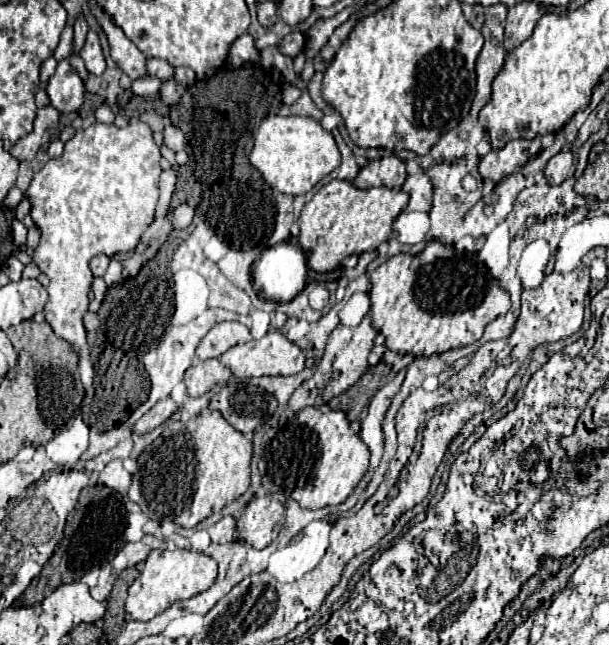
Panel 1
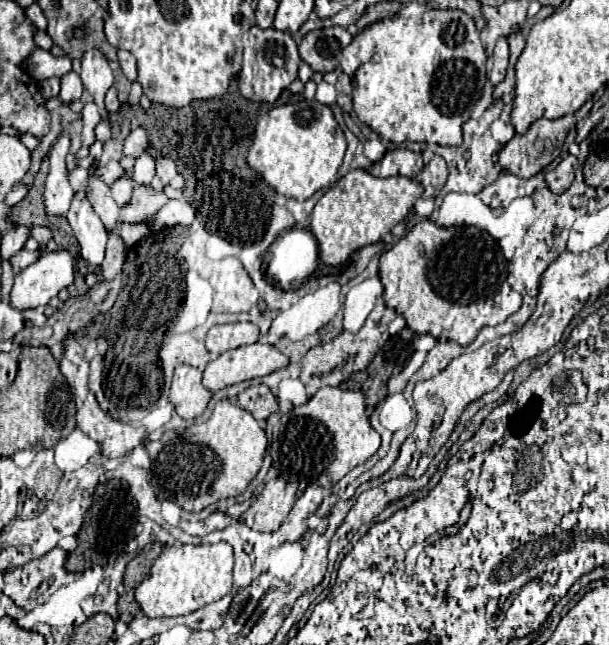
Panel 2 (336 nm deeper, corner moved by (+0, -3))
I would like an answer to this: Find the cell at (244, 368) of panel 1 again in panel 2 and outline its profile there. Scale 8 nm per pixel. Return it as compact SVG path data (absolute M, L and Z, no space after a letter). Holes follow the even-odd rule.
M255 342L251 346L239 346L235 350L227 350L217 360L209 362L203 372L203 384L211 392L217 392L231 384L251 378L261 378L287 366L289 358L281 354L275 346Z

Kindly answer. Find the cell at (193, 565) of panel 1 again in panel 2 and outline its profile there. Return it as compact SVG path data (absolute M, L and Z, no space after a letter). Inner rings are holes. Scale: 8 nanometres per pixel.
M227 542L217 544L175 544L165 546L153 562L147 578L137 586L135 600L147 618L183 616L223 598L233 584L233 548Z

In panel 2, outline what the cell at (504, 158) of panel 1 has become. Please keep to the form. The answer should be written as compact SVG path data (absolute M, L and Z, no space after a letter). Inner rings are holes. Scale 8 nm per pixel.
M563 116L559 120L545 120L545 118L537 120L527 134L523 134L523 136L515 134L505 144L505 148L499 152L499 164L501 164L501 168L507 170L507 172L517 174L519 178L531 178L531 176L535 176L537 172L541 172L547 164L551 164L561 154L563 140L565 140L567 132L573 126L575 126L575 118L573 116Z

